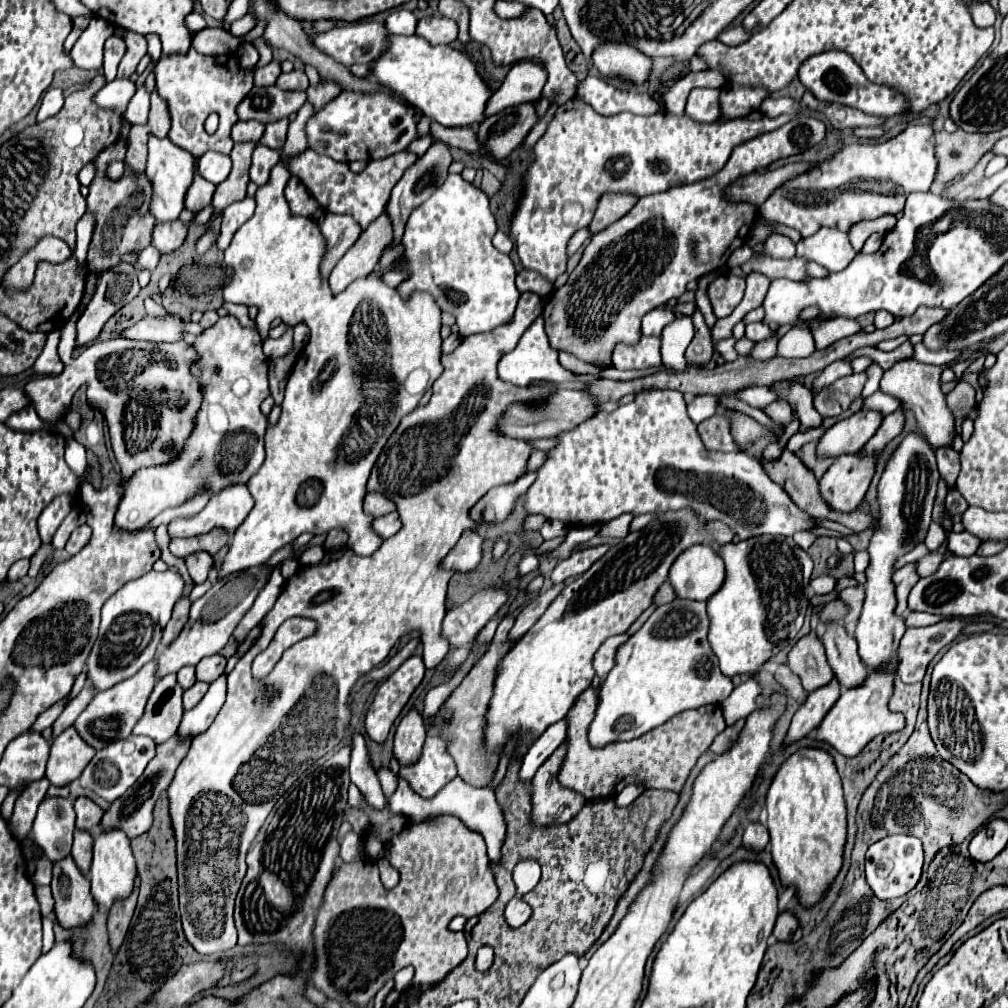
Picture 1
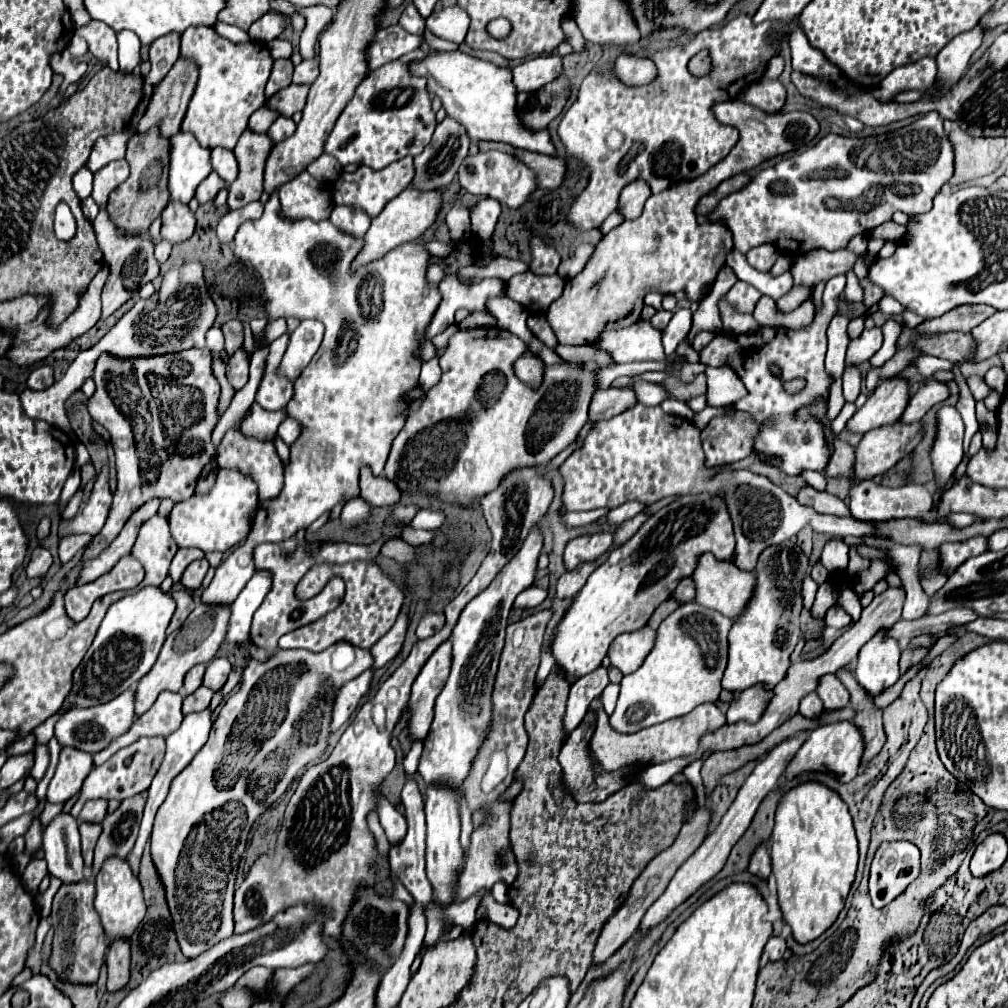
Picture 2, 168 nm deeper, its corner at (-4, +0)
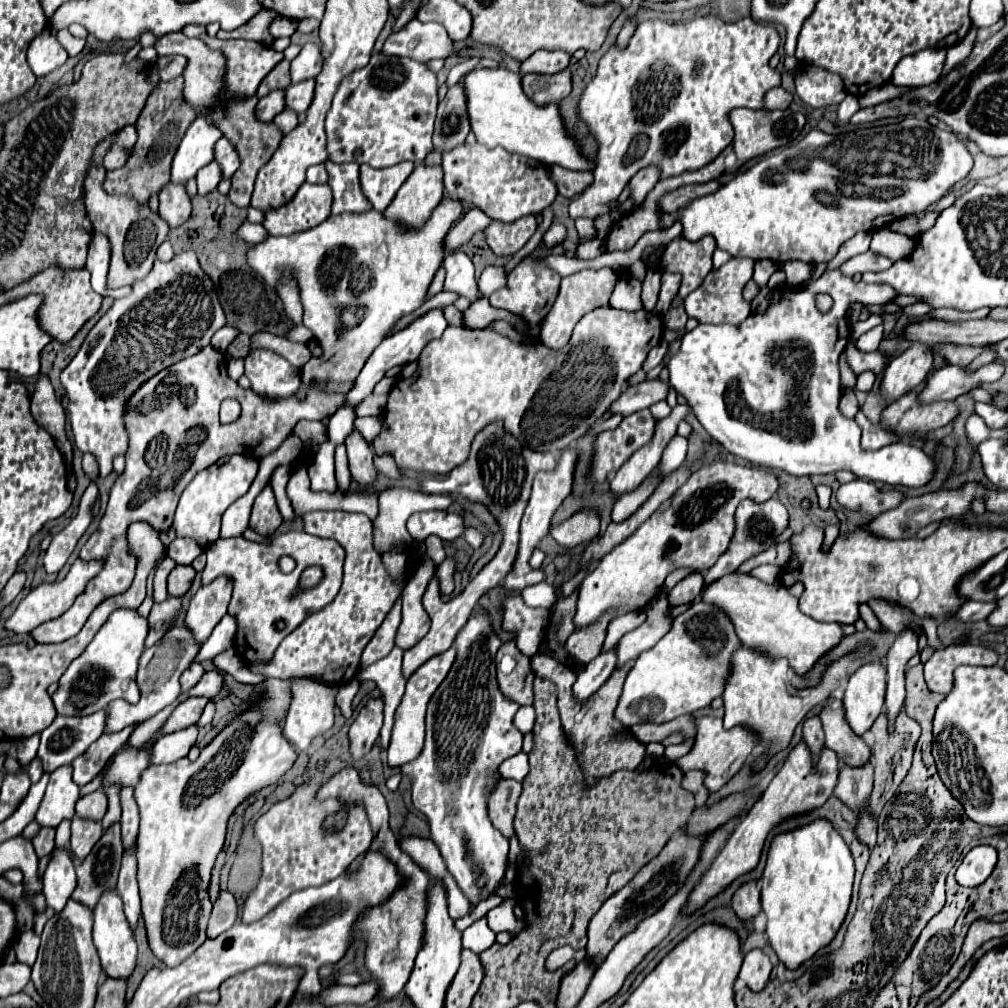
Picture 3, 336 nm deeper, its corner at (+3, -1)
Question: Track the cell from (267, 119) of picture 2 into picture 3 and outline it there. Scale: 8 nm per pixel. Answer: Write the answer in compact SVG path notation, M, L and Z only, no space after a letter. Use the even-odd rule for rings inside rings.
M274 91L268 97L260 99L256 105L256 117L262 123L272 121L280 111L284 111L284 91Z

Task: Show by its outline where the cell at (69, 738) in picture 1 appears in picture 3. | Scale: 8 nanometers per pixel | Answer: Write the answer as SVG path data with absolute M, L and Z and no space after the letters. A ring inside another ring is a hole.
M70 765L58 767L54 773L50 773L50 781L36 813L36 821L42 827L58 827L62 819L72 819L74 805L80 797L78 791L80 787L74 785Z

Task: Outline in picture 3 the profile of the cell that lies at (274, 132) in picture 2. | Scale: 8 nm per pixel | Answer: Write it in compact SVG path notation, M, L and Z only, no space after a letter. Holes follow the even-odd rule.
M284 109L282 113L278 113L278 117L274 117L274 121L272 121L274 125L278 125L278 129L282 129L282 133L286 135L286 133L290 133L296 125L298 125L298 117L296 117L296 113L294 111L290 111L290 109Z

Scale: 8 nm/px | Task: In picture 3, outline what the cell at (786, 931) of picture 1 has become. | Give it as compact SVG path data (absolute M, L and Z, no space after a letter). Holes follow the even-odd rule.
M752 949L750 953L746 953L738 977L744 979L752 991L760 991L770 979L770 971L772 971L770 957L764 955L762 949Z

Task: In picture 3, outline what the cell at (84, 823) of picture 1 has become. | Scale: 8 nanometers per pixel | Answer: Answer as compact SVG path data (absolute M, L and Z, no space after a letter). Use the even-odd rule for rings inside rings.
M98 789L98 791L78 799L78 803L76 803L76 817L90 819L90 821L102 821L106 809L108 809L106 795Z

